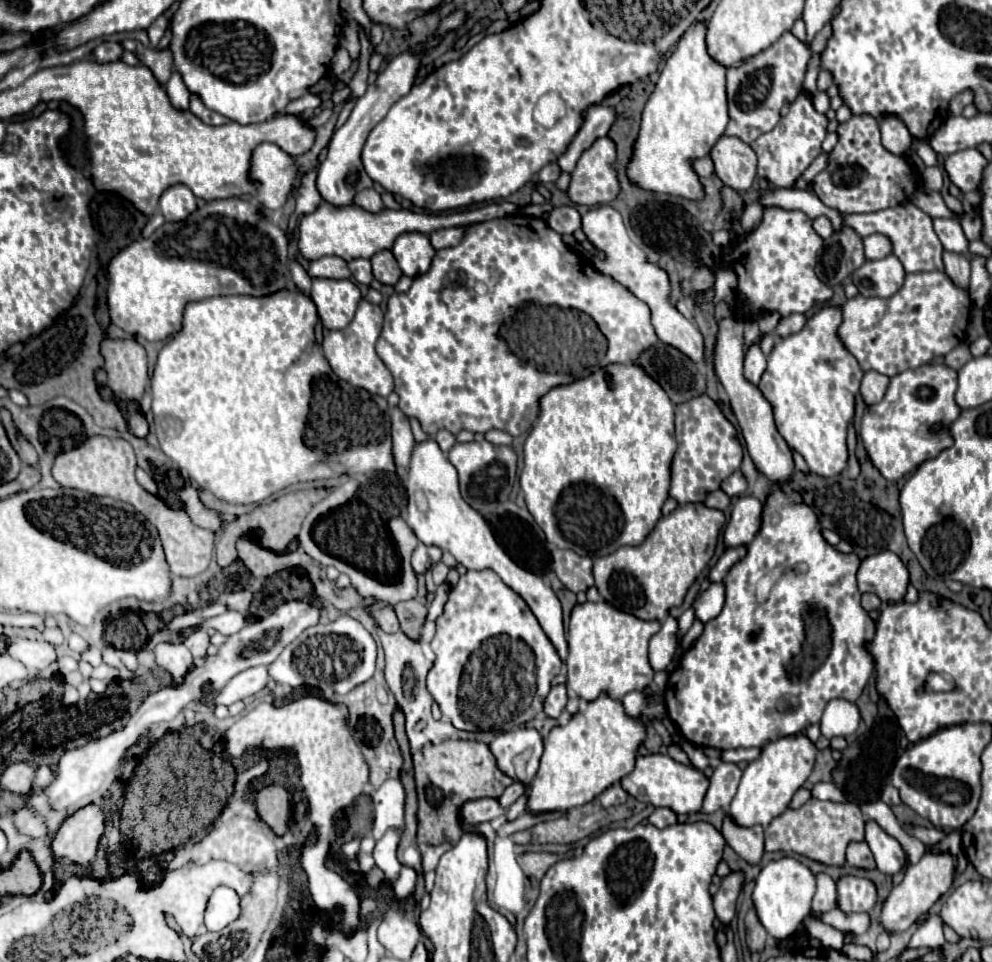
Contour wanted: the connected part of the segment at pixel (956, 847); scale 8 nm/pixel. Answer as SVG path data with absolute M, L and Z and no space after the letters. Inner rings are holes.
M953 830L947 834L947 838L935 846L931 846L931 850L935 852L951 852L953 856L959 856L961 854L961 832Z

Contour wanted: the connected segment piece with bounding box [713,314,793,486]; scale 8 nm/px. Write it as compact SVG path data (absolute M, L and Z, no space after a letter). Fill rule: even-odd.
M731 314L731 316L719 320L719 332L715 338L715 352L713 352L715 372L717 372L717 378L721 380L725 392L729 396L731 410L733 410L737 424L743 432L743 438L745 438L745 444L747 444L747 450L749 450L753 462L773 484L783 486L793 474L793 458L791 458L791 450L789 450L787 442L781 438L781 434L775 428L773 408L769 406L765 396L759 392L759 388L755 384L751 384L743 374L744 325L745 321L737 314Z

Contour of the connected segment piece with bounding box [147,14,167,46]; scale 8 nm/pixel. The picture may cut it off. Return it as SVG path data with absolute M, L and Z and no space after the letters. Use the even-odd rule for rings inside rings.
M161 14L149 28L147 28L147 32L149 32L149 38L151 38L151 44L153 46L157 46L159 44L159 40L163 38L163 34L165 34L165 28L167 28L167 20L165 20L165 16Z

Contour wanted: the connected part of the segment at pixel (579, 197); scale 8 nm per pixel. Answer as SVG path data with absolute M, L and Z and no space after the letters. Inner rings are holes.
M607 136L597 138L593 146L581 154L575 170L571 172L567 196L573 204L579 204L579 206L603 206L607 202L613 202L619 196L619 192L621 192L621 186L615 170L615 144Z

